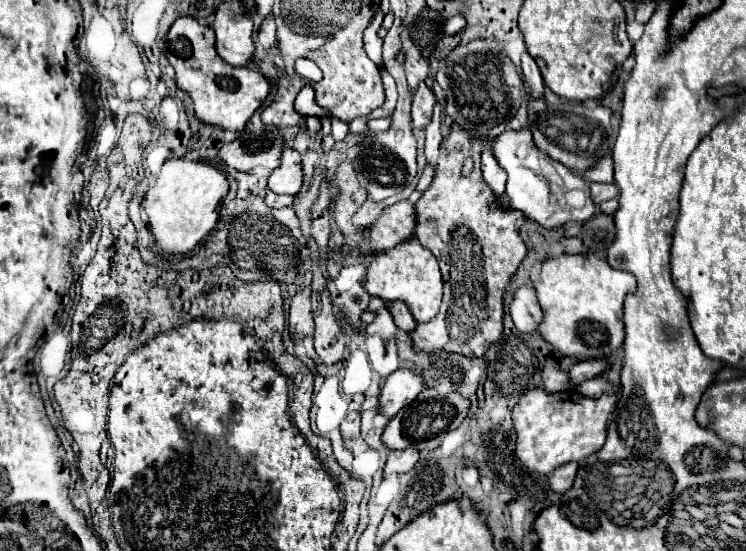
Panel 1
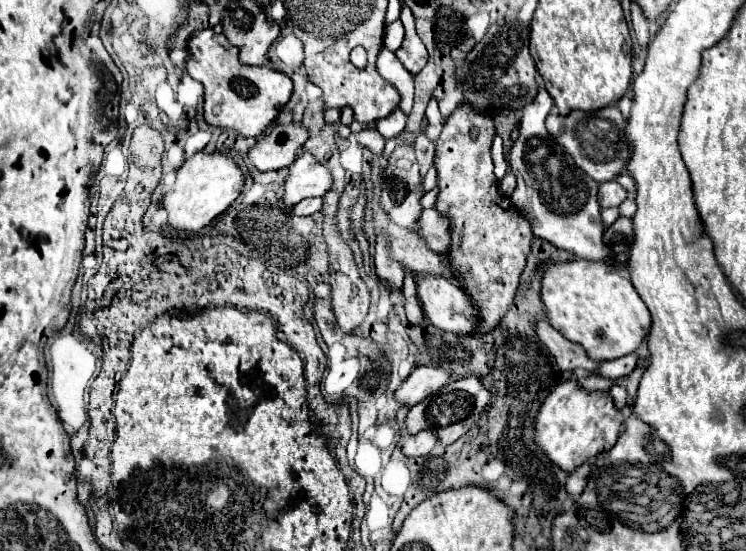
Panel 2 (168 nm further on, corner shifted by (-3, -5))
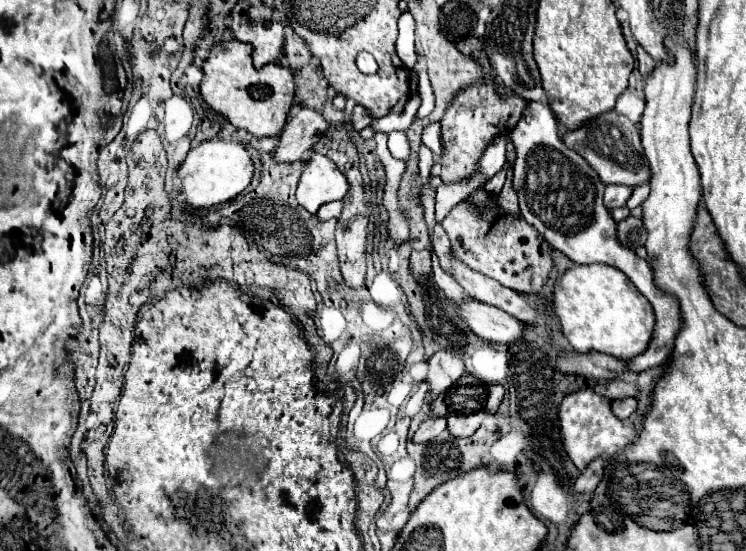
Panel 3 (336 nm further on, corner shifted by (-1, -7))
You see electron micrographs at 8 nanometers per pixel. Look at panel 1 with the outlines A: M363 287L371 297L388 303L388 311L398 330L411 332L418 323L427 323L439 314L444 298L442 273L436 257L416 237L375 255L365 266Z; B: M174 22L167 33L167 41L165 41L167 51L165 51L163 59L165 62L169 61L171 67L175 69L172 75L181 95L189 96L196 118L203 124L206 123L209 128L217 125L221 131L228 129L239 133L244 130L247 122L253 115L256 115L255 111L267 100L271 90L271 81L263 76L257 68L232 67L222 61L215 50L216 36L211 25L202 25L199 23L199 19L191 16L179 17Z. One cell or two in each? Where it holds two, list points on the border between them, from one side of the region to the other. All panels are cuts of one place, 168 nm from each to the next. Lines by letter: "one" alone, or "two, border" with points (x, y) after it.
A: two, border (388, 304), (392, 301), (404, 302), (416, 322)
B: one

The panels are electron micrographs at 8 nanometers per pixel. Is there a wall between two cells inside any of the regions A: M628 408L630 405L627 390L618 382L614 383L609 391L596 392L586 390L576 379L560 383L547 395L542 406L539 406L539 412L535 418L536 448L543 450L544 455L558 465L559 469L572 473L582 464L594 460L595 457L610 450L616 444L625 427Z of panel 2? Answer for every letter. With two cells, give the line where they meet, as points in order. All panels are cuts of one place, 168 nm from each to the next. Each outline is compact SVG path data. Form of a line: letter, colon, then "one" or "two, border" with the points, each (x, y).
A: two, border (609, 391), (613, 403), (620, 409), (625, 410)

